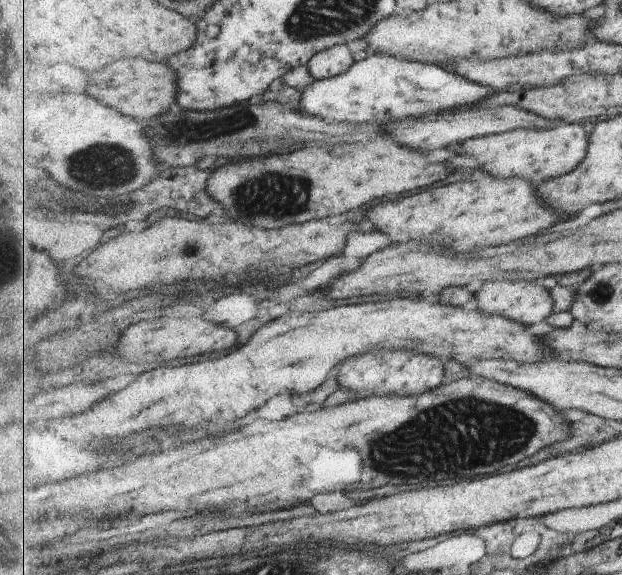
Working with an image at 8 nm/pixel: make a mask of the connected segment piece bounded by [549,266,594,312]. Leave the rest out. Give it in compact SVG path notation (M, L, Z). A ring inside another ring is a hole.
M591 266L575 270L575 272L566 272L559 275L557 284L549 291L554 295L556 308L554 312L571 311L576 302L576 295L581 283L585 282L593 273Z

